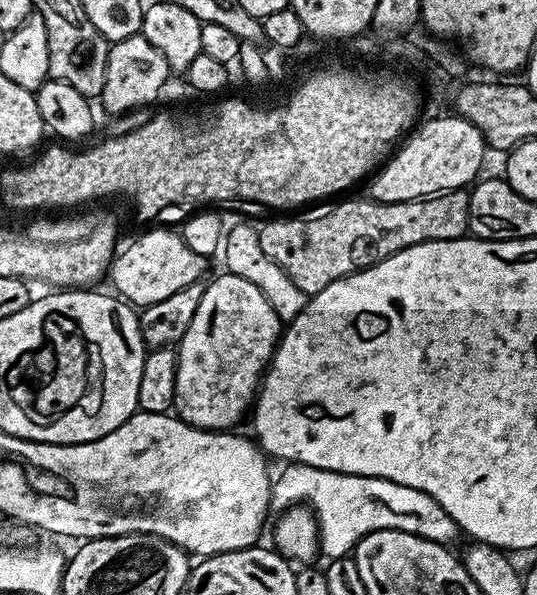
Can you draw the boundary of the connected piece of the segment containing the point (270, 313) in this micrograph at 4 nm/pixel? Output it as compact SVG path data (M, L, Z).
M222 273L211 284L205 286L198 301L198 310L190 329L180 338L176 351L176 380L174 381L175 414L191 427L201 427L203 431L228 431L240 418L249 414L253 406L260 381L268 369L276 344L280 342L282 322L270 301L258 287L234 274Z

